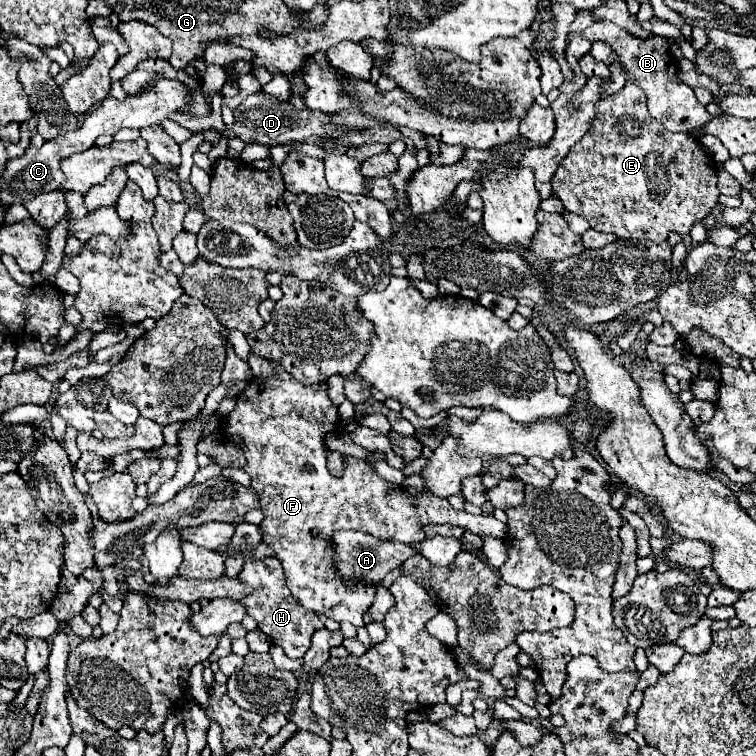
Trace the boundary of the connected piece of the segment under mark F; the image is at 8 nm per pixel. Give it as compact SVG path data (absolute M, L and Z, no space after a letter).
M276 364L274 368L278 370L276 378L268 382L250 382L248 388L240 392L236 408L224 420L222 436L244 450L244 472L252 476L252 488L258 494L260 510L264 512L264 522L260 524L264 532L264 542L274 548L278 560L284 566L288 588L302 602L302 606L310 608L316 614L326 614L336 622L350 622L356 628L366 626L364 612L370 608L376 588L350 588L350 584L338 584L338 578L334 576L334 572L330 572L330 560L326 560L326 540L330 540L330 534L334 534L336 530L362 530L384 540L398 540L402 544L422 542L426 538L422 528L428 524L462 526L472 534L490 538L504 538L508 534L508 526L494 516L454 512L446 498L426 496L426 492L420 492L418 496L402 492L400 486L382 480L376 472L370 470L364 460L358 458L346 458L346 470L342 478L330 476L326 470L328 448L324 444L324 436L328 432L340 430L342 422L338 418L338 408L332 406L326 394L326 384L322 382L316 386L302 386L288 372L284 372L280 364Z

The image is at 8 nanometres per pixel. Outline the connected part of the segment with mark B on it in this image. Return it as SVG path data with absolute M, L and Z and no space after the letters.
M596 22L590 28L584 30L584 38L590 42L604 42L608 44L616 56L618 62L624 66L626 70L626 78L632 80L634 84L638 84L648 98L648 112L652 114L652 118L656 118L660 124L664 124L666 130L670 132L692 132L696 128L702 128L704 124L708 124L712 120L712 116L706 112L706 108L698 102L694 90L690 86L686 86L678 76L678 68L676 68L676 58L670 54L668 50L668 38L664 36L654 36L648 40L640 40L636 36L632 36L630 32L622 30L620 26L612 24L612 22Z

